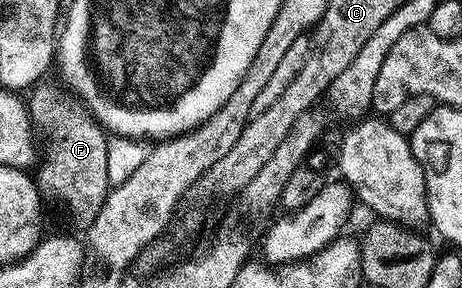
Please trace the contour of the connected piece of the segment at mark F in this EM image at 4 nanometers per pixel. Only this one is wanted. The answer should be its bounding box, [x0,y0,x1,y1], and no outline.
[27,83,111,223]

